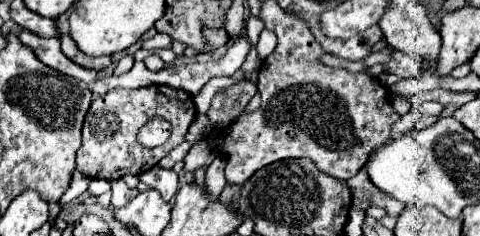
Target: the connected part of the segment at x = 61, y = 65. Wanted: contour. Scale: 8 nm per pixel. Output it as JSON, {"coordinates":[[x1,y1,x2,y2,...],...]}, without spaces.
{"coordinates":[[23,31,19,33,19,41,27,47,33,49,35,57,45,63,47,67,63,73,63,75,71,75,83,83,93,83,97,77,99,77,99,71,97,69,85,69,77,63,73,63,69,57,65,57,65,53,61,51,61,43,59,39,55,37,39,37,39,35,33,35,29,31]]}

